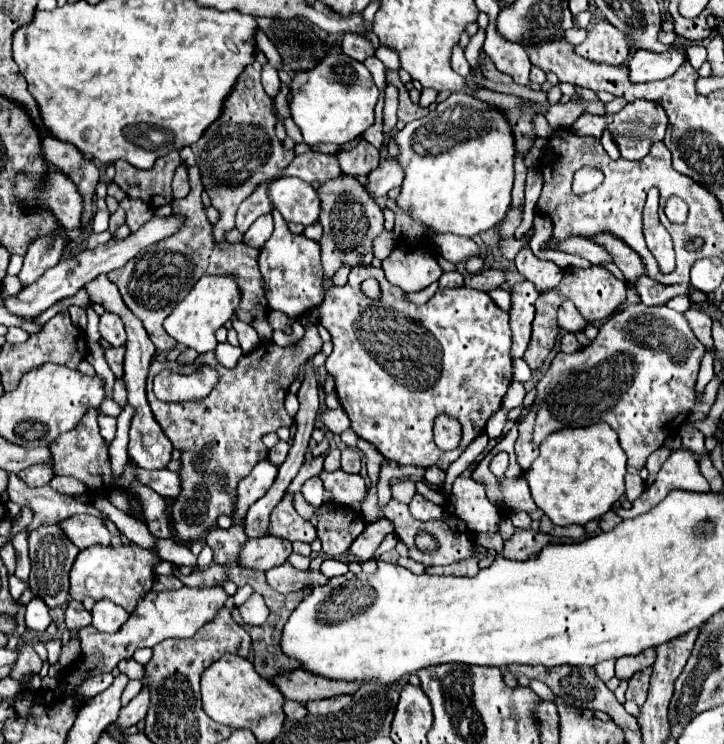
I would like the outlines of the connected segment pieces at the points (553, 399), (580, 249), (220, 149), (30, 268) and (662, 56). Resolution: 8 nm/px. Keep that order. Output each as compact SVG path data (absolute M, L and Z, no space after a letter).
M642 303L624 307L600 327L600 333L592 345L570 355L560 351L552 359L550 369L536 385L536 407L528 413L518 429L520 435L516 441L516 457L520 467L524 471L530 467L530 463L536 459L540 443L550 433L564 427L588 427L590 423L604 421L616 431L620 445L628 455L628 473L640 473L646 465L648 455L662 447L664 441L674 435L687 418L693 399L692 387L695 388L704 353L704 345L696 341L696 335L688 327L686 319L682 315L676 315L676 311L672 311L670 307L646 307Z
M570 237L558 245L554 245L552 249L560 249L560 251L566 251L566 253L574 253L574 255L580 255L584 259L588 259L592 265L606 265L606 263L612 263L612 255L598 243L590 241L590 239L582 239L582 237Z
M254 61L242 71L230 91L228 101L224 101L222 115L218 117L218 121L212 123L196 143L192 143L192 151L202 173L204 189L208 191L212 205L220 213L220 219L212 225L212 235L218 243L222 243L226 233L234 229L234 215L238 205L250 193L254 193L260 183L282 175L294 159L294 151L284 151L282 143L274 135L276 117L272 113L272 99L266 95L260 83L260 71L262 67L258 61Z
M56 235L38 237L28 247L28 253L24 257L24 267L18 275L22 285L28 287L34 281L38 281L44 275L44 271L48 271L52 265L56 265L56 261L60 261L62 251L64 251L64 239L62 237L56 237Z
M638 49L628 57L628 77L632 83L648 83L656 79L666 79L668 75L676 73L676 69L686 61L684 53L680 51L664 51L652 53Z

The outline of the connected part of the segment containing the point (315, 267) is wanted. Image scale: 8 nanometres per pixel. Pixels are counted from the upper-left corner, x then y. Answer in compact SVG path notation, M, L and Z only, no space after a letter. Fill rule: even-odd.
M272 211L274 215L274 233L272 237L266 241L266 245L260 249L260 257L258 257L258 263L260 263L260 271L262 271L262 277L264 277L264 291L266 291L266 299L270 303L270 309L276 309L276 311L282 311L286 313L292 321L294 319L300 319L306 311L310 309L316 309L322 301L322 265L320 265L320 245L304 235L294 235L284 217L280 215L280 211Z

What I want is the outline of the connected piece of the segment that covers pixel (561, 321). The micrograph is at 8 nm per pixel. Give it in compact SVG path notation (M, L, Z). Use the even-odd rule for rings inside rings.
M564 299L562 305L558 307L558 325L560 325L564 331L576 333L576 331L582 331L582 329L586 327L586 321L584 321L582 315L578 313L578 309L572 305L572 301Z

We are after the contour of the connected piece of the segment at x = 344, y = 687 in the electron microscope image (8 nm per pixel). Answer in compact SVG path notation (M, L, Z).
M294 669L292 673L280 673L280 677L274 677L272 683L280 689L280 693L286 699L298 703L306 703L312 699L328 699L342 693L356 693L358 689L358 683L316 677L308 671L304 673L304 669Z

